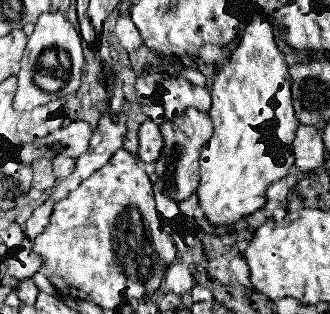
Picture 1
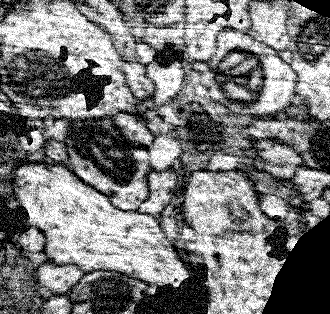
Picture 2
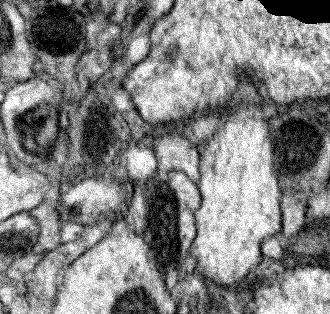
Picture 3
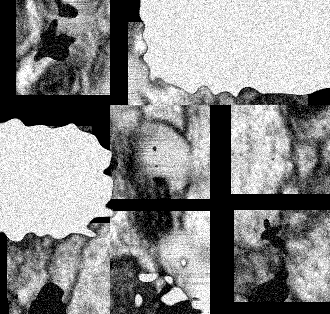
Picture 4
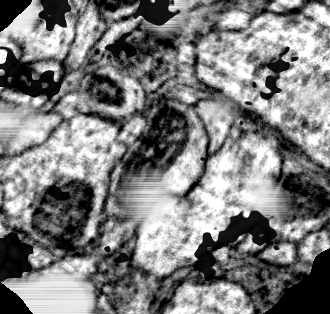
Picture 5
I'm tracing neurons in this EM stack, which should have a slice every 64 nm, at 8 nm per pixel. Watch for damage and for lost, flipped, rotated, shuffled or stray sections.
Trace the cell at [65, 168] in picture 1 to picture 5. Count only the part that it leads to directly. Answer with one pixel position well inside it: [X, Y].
[71, 105]

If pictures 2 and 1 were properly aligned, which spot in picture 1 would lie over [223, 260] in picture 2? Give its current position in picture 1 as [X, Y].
[215, 12]

